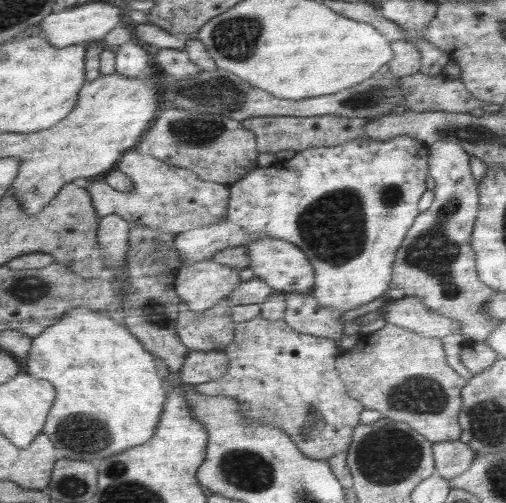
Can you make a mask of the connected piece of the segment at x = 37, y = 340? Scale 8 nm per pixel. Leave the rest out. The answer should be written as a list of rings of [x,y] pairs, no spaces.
[[[89,308],[71,310],[32,338],[25,361],[27,373],[41,380],[49,380],[57,390],[57,400],[47,414],[42,433],[53,442],[58,460],[97,463],[153,438],[167,398],[165,382],[157,375],[159,360],[143,348],[143,343],[131,334],[117,316]]]

